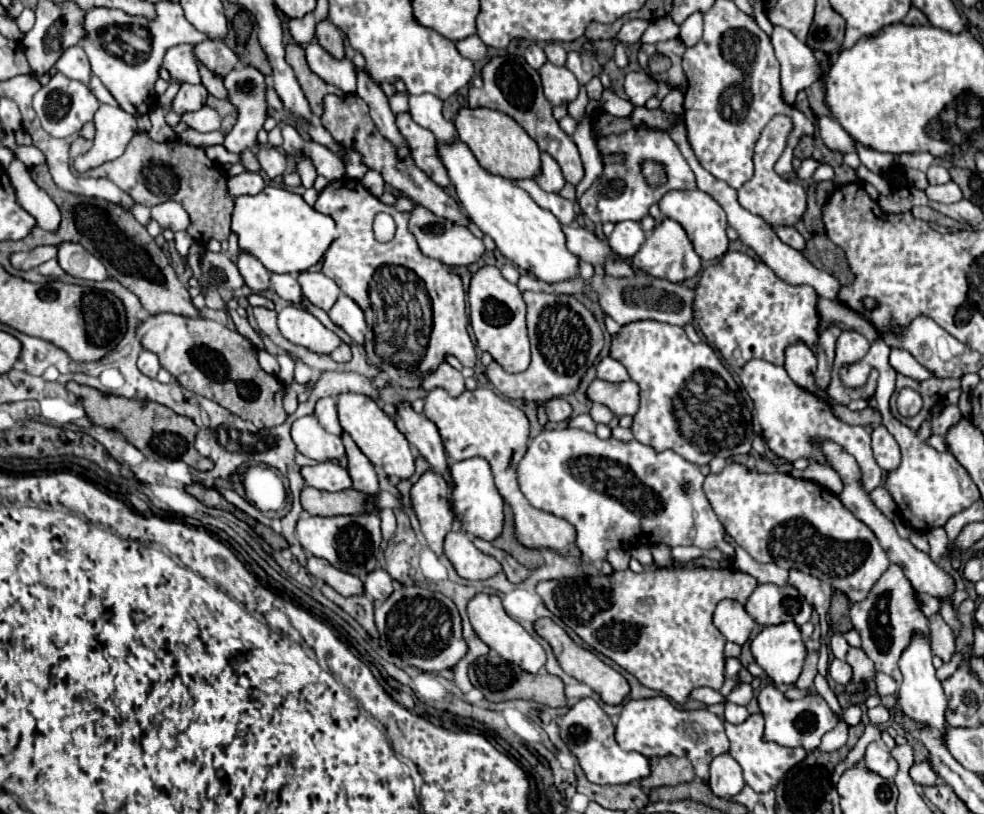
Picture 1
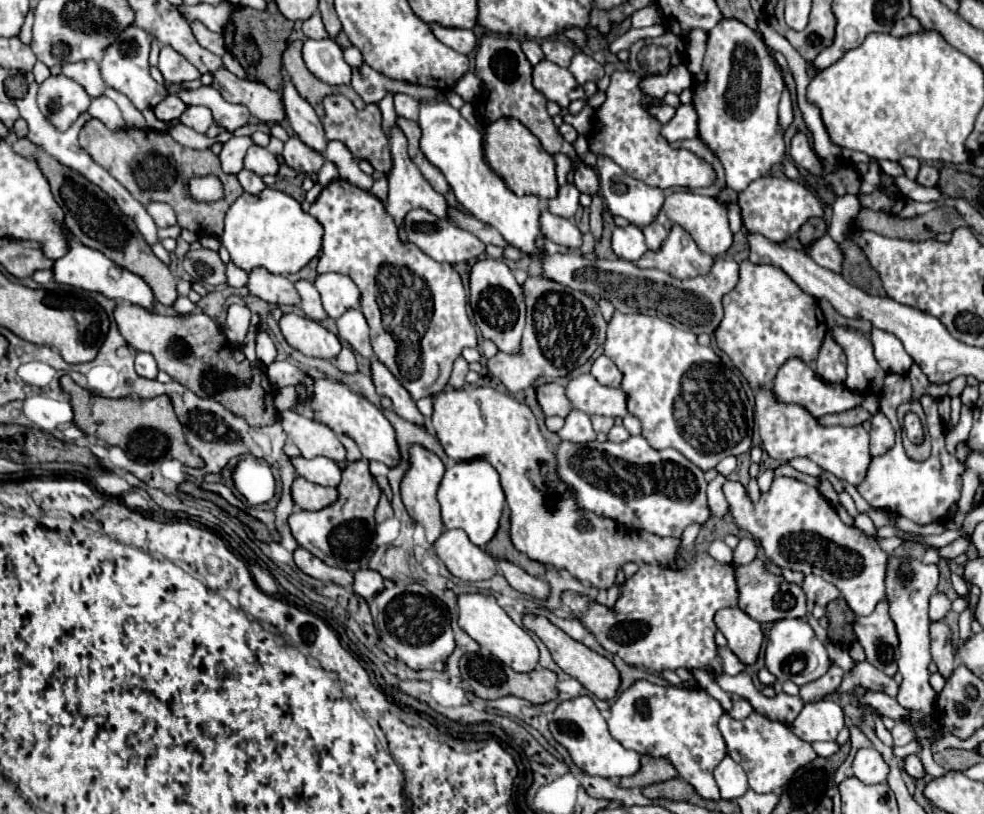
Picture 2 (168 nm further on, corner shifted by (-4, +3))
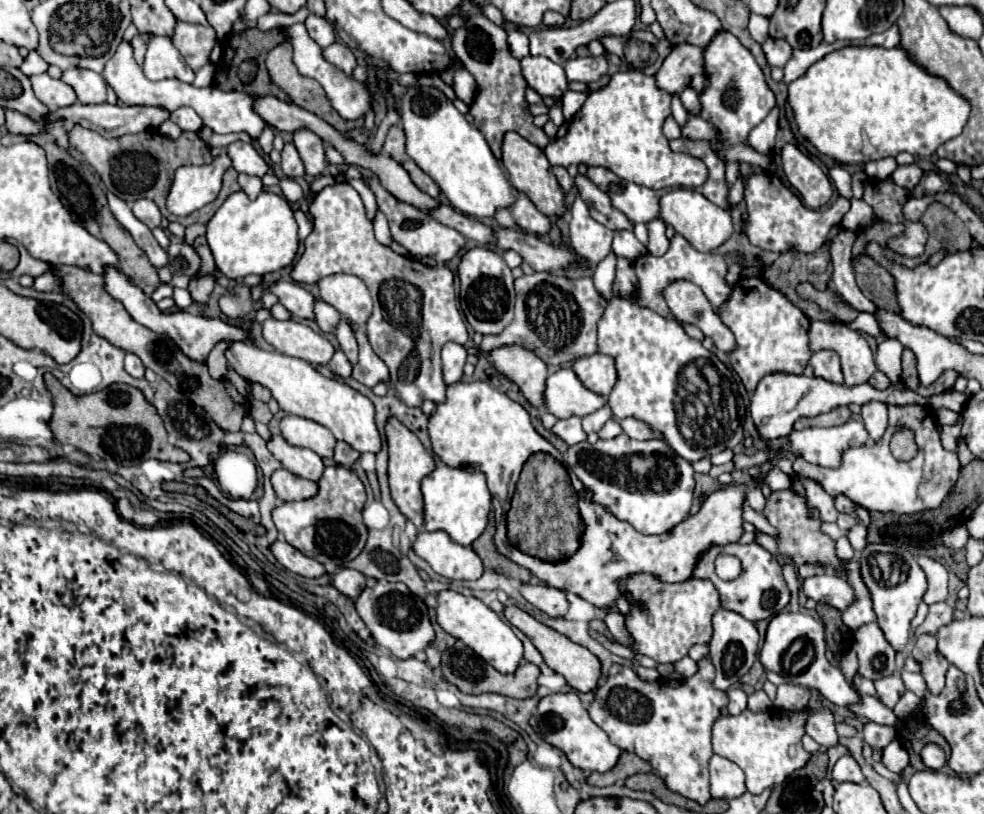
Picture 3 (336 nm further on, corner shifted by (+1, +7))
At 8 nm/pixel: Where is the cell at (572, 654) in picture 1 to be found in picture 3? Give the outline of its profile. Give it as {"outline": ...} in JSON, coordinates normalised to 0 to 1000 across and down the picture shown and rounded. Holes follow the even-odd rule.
{"outline":[[[514,746],[514,748],[512,748],[512,756],[514,756],[514,760],[518,763],[518,768],[526,770],[533,780],[539,783],[539,787],[545,792],[545,797],[549,797],[549,802],[551,802],[555,817],[557,817],[561,824],[565,824],[565,827],[569,827],[571,832],[575,832],[577,842],[581,842],[581,844],[583,844],[585,849],[589,849],[589,851],[600,851],[600,849],[606,846],[612,822],[610,822],[610,812],[608,812],[608,807],[606,807],[604,802],[600,802],[596,795],[591,795],[591,792],[579,787],[575,780],[571,780],[571,778],[567,778],[567,775],[563,775],[563,773],[551,768],[551,765],[547,765],[541,756],[537,756],[535,751],[530,751],[530,748],[526,748],[526,746]]]}

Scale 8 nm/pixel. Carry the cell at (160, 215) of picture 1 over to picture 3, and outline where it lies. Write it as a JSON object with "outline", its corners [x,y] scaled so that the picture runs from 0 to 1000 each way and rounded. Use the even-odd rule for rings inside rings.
{"outline":[[[140,244],[140,247],[136,249],[134,259],[136,259],[136,264],[138,264],[146,276],[150,276],[152,281],[161,279],[163,271],[165,271],[165,262],[163,262],[161,252],[159,252],[157,247],[152,247],[152,244]]]}

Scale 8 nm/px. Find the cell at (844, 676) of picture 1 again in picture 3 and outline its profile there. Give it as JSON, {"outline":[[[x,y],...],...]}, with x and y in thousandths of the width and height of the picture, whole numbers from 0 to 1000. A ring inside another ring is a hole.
{"outline":[[[797,839],[791,844],[791,854],[789,854],[787,866],[795,873],[817,873],[821,869],[821,861],[823,861],[821,844]]]}

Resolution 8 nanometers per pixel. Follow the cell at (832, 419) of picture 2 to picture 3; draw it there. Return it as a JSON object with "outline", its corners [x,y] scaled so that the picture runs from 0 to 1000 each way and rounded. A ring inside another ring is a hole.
{"outline":[[[854,500],[854,502],[848,502],[839,510],[829,510],[829,512],[823,512],[823,515],[813,515],[807,525],[809,527],[817,527],[817,525],[846,525],[846,522],[858,522],[862,515],[864,515],[864,502],[862,500]]]}

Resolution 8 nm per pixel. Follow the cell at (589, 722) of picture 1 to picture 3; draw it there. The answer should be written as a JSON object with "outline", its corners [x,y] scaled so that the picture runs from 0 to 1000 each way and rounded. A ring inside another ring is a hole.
{"outline":[[[563,851],[563,854],[551,856],[545,869],[545,878],[541,878],[539,883],[539,891],[547,903],[551,903],[555,913],[573,923],[579,937],[596,950],[620,947],[632,928],[632,920],[622,915],[618,903],[602,886],[602,881],[598,878],[598,871],[593,871],[585,851]]]}

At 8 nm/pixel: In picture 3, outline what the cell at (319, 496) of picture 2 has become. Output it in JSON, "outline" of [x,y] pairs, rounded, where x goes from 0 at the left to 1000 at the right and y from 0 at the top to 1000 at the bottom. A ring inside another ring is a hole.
{"outline":[[[283,576],[276,584],[276,598],[285,615],[309,615],[323,606],[323,593],[303,586],[293,576]]]}

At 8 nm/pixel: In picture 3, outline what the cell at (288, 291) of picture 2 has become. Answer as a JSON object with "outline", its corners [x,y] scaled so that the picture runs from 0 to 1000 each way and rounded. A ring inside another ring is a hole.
{"outline":[[[278,345],[268,348],[268,360],[278,360],[283,370],[305,392],[317,392],[317,370],[319,365],[301,345]]]}

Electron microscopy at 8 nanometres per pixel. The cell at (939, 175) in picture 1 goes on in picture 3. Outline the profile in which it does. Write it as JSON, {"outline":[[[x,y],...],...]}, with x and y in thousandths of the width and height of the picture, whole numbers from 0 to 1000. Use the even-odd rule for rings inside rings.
{"outline":[[[927,200],[927,203],[917,203],[917,205],[913,205],[913,208],[907,213],[907,222],[909,222],[911,227],[927,235],[927,232],[933,227],[937,213],[939,213],[939,210],[937,210],[931,200]]]}

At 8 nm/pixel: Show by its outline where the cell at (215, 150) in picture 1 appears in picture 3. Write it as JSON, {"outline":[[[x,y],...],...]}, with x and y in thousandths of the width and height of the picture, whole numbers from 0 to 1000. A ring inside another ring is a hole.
{"outline":[[[240,173],[232,181],[232,190],[236,193],[236,205],[242,213],[252,213],[260,217],[268,217],[272,210],[270,198],[264,193],[264,188],[256,181],[256,176]]]}

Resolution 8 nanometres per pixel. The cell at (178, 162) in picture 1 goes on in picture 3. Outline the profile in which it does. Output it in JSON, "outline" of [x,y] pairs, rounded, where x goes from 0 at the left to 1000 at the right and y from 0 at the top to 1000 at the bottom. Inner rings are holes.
{"outline":[[[75,154],[71,158],[71,178],[81,186],[85,190],[85,195],[89,198],[89,203],[100,213],[100,217],[104,220],[108,232],[114,232],[114,237],[118,237],[122,244],[130,247],[130,252],[134,252],[140,244],[154,244],[159,247],[159,252],[163,254],[165,264],[171,271],[181,271],[187,279],[195,276],[195,274],[211,274],[215,269],[215,264],[222,259],[222,254],[228,249],[228,244],[232,240],[236,240],[238,235],[244,235],[244,227],[240,222],[242,213],[238,205],[230,208],[228,220],[226,220],[226,232],[224,240],[220,242],[220,247],[215,247],[213,252],[189,264],[189,267],[181,267],[177,262],[171,259],[169,254],[169,242],[171,235],[175,230],[175,220],[177,220],[177,210],[185,203],[207,203],[207,200],[215,200],[215,190],[213,190],[213,181],[199,166],[199,163],[191,163],[187,161],[179,173],[165,168],[161,161],[144,161],[138,166],[124,166],[118,171],[108,171],[104,166],[100,166],[93,158],[87,158],[83,154]]]}

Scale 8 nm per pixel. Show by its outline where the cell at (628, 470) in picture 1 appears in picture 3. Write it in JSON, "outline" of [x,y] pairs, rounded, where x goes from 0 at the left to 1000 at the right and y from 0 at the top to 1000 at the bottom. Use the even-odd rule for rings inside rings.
{"outline":[[[630,532],[624,539],[585,544],[573,557],[573,571],[602,603],[602,615],[638,640],[648,655],[671,657],[685,650],[701,633],[705,615],[705,576],[673,539],[646,542]]]}

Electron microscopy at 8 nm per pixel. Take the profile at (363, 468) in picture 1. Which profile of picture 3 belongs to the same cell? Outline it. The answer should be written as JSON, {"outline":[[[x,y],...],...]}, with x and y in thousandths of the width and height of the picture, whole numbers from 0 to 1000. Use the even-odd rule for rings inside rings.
{"outline":[[[348,571],[331,574],[329,586],[323,591],[325,603],[321,611],[311,615],[287,618],[276,628],[278,645],[287,660],[301,672],[311,684],[317,684],[333,697],[333,701],[343,701],[358,687],[362,687],[374,660],[374,650],[368,640],[368,625],[372,618],[372,601],[364,584]]]}

